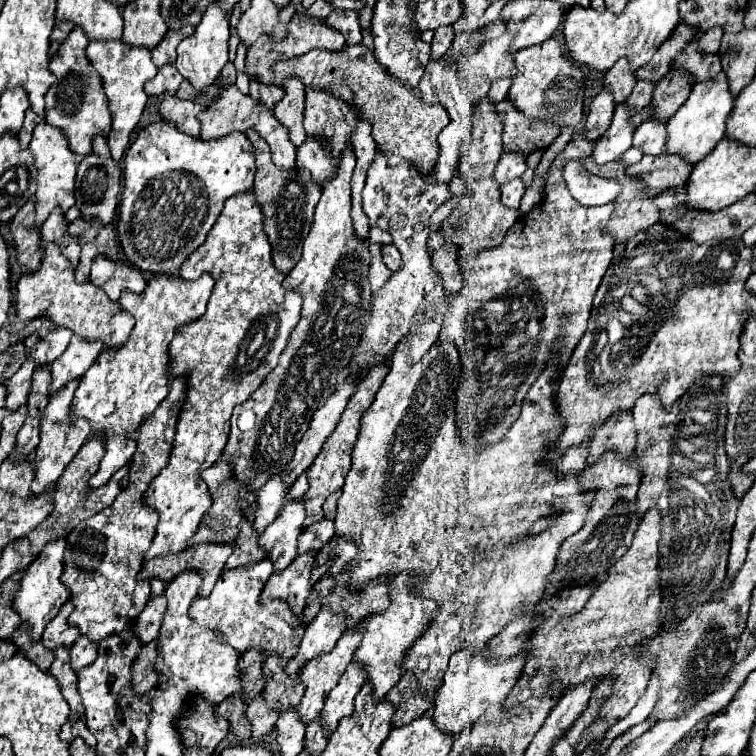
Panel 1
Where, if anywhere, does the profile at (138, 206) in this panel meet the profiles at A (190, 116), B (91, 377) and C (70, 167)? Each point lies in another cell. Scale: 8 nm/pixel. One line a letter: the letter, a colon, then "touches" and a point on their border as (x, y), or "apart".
A: touches (179, 130)
B: touches (163, 275)
C: apart

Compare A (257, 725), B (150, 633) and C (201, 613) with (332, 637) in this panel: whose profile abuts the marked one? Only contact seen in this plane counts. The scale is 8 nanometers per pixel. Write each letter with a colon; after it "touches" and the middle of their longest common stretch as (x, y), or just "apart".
A: apart
B: apart
C: touches (298, 647)

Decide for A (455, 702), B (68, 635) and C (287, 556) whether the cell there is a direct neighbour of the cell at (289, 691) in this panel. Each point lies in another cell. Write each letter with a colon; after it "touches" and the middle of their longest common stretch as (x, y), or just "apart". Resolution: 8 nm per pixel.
A: apart
B: apart
C: apart

